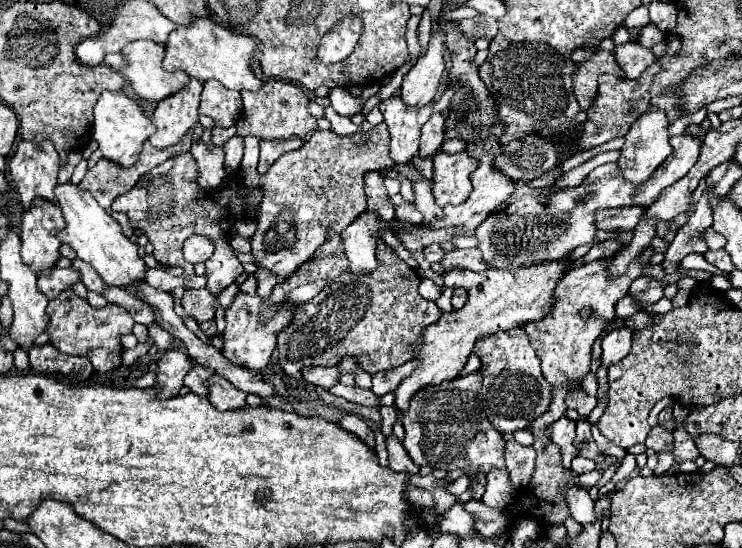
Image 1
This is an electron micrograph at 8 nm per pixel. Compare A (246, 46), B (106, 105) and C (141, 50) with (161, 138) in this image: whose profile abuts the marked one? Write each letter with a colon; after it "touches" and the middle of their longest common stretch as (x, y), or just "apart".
A: touches (195, 78)
B: touches (154, 127)
C: touches (175, 92)

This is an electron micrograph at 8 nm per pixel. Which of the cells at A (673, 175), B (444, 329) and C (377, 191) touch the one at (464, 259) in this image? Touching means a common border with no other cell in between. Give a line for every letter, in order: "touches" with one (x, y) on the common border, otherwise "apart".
A: touches (480, 257)
B: touches (466, 269)
C: apart

